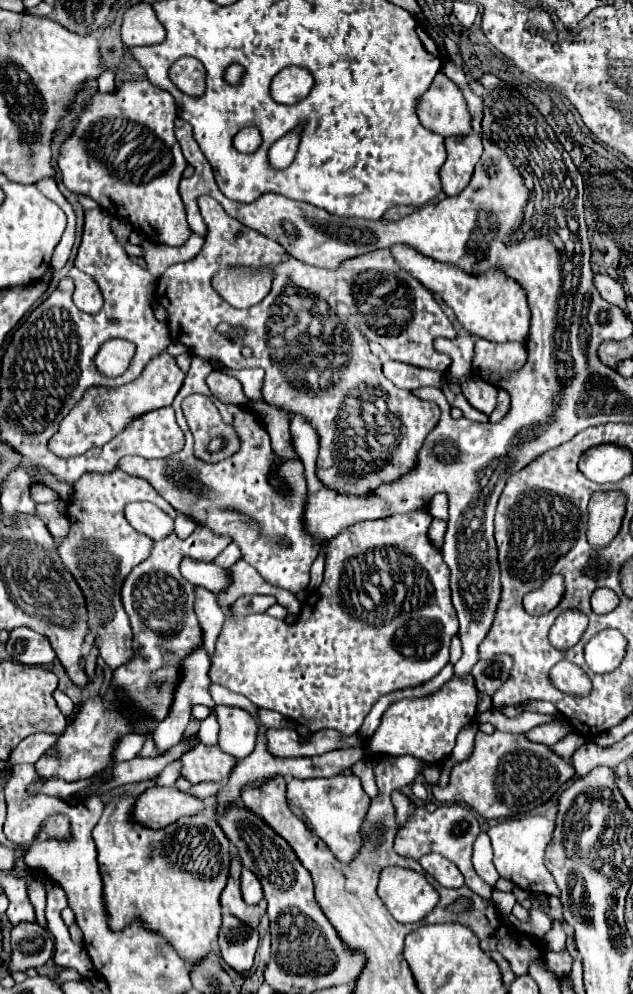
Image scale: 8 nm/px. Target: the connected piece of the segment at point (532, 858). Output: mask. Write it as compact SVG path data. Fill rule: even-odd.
M528 816L518 820L504 820L492 828L488 828L488 836L494 848L494 866L500 878L514 882L522 890L530 890L534 894L552 894L558 896L560 890L554 882L554 876L544 866L544 850L552 836L554 822L544 816Z

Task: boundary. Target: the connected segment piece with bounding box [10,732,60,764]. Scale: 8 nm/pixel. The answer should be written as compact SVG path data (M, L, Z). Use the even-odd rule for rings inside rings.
M38 732L38 734L32 734L28 738L24 738L16 748L14 752L10 754L10 764L14 762L24 762L28 760L30 764L34 764L42 752L46 752L52 744L58 742L58 736L60 734L46 734L46 732Z

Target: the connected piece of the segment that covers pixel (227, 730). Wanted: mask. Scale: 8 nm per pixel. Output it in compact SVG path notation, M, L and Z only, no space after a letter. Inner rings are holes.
M216 706L220 724L220 748L234 754L238 760L254 750L258 736L258 722L238 706Z

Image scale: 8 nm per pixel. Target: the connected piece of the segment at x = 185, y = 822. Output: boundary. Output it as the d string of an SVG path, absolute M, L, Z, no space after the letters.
M132 797L110 802L92 832L98 848L100 876L104 882L104 908L108 912L108 926L110 930L118 932L124 930L124 926L128 926L132 920L140 918L150 932L160 934L180 958L194 966L212 952L212 942L216 940L222 924L220 894L230 876L230 842L218 822L208 814L180 818L162 830L144 828L133 820L131 811L134 804L135 798Z

